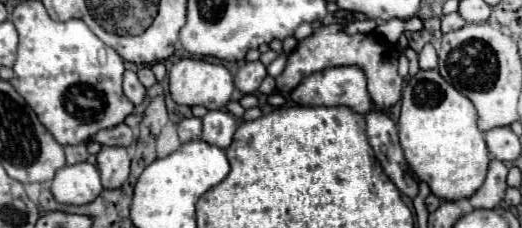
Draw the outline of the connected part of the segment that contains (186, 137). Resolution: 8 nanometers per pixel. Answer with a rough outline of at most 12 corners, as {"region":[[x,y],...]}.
{"region":[[191,116],[177,124],[179,140],[201,138],[201,120]]}

